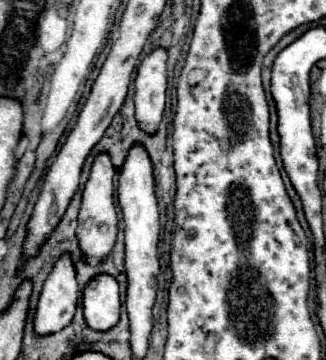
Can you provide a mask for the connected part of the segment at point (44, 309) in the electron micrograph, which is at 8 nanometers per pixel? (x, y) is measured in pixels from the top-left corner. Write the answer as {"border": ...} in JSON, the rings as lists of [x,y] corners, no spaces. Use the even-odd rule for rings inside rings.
{"border":[[[63,254],[55,262],[43,288],[45,290],[41,292],[35,310],[35,332],[37,334],[59,332],[73,320],[79,298],[75,266],[69,254]]]}

